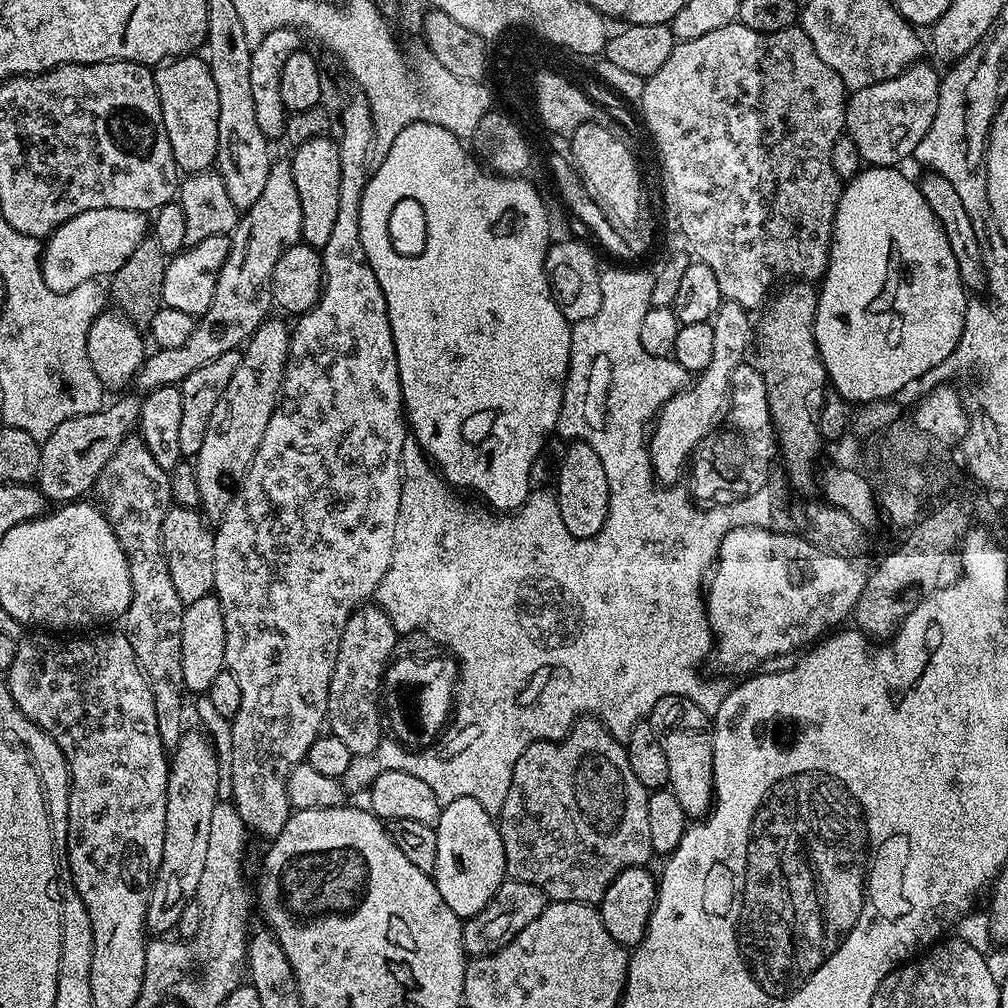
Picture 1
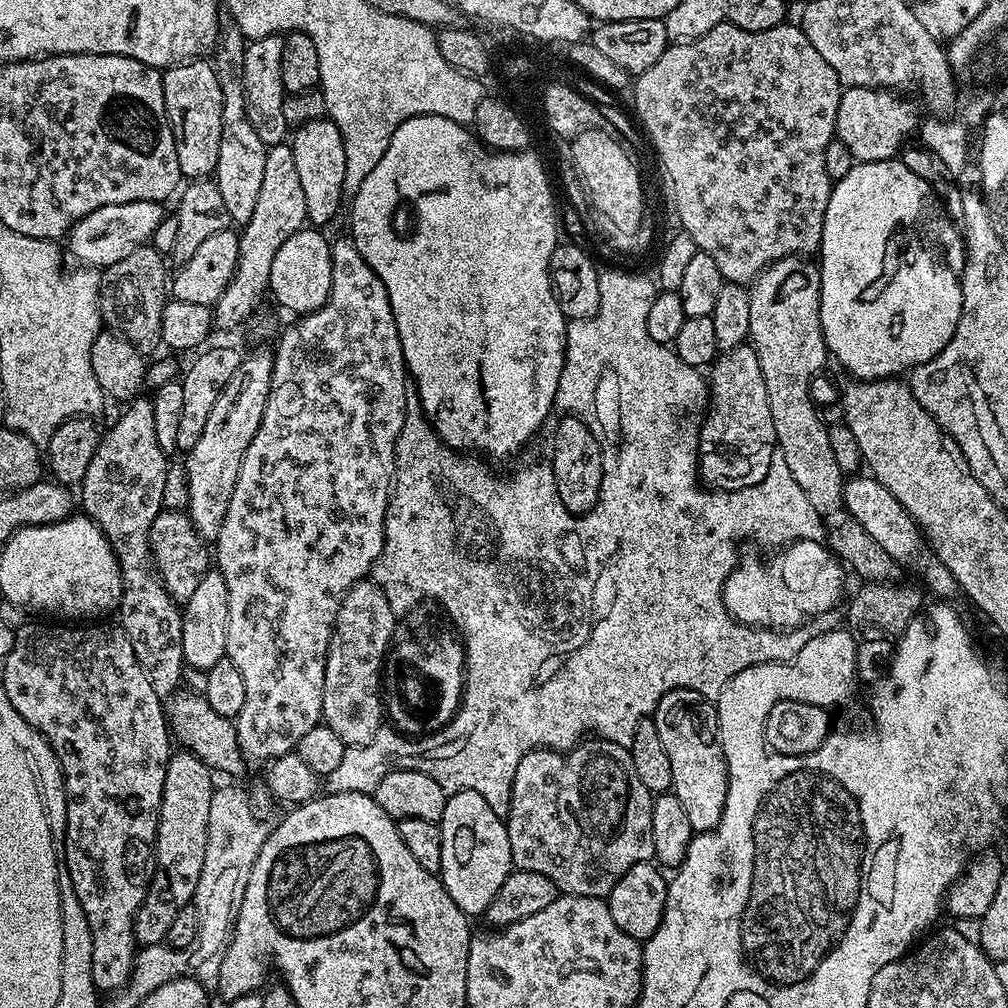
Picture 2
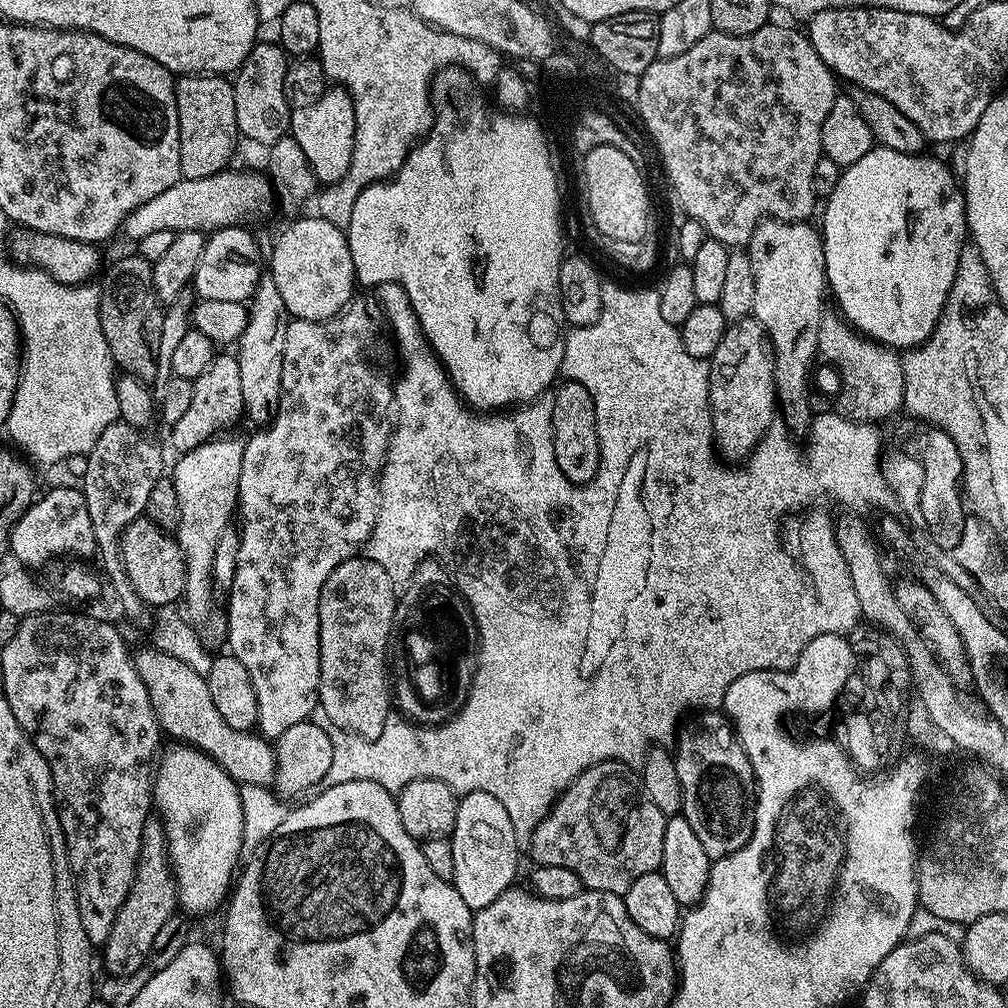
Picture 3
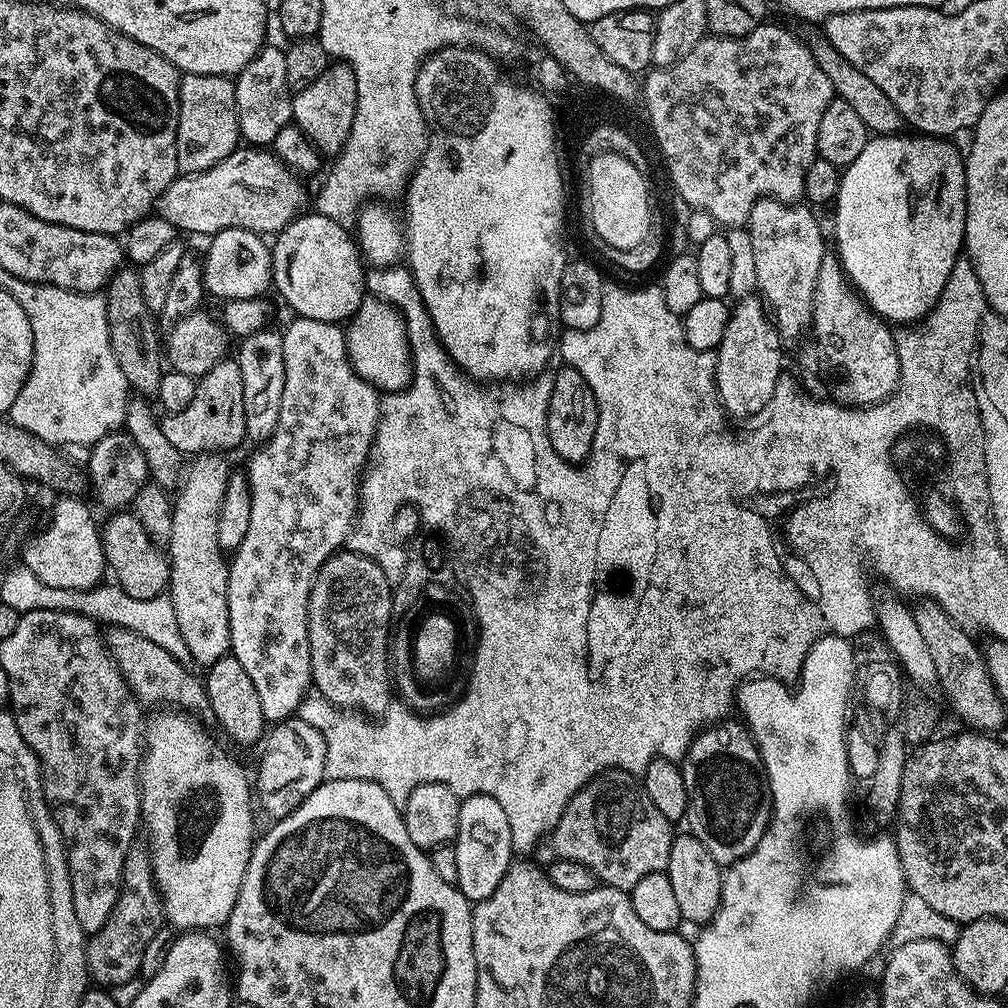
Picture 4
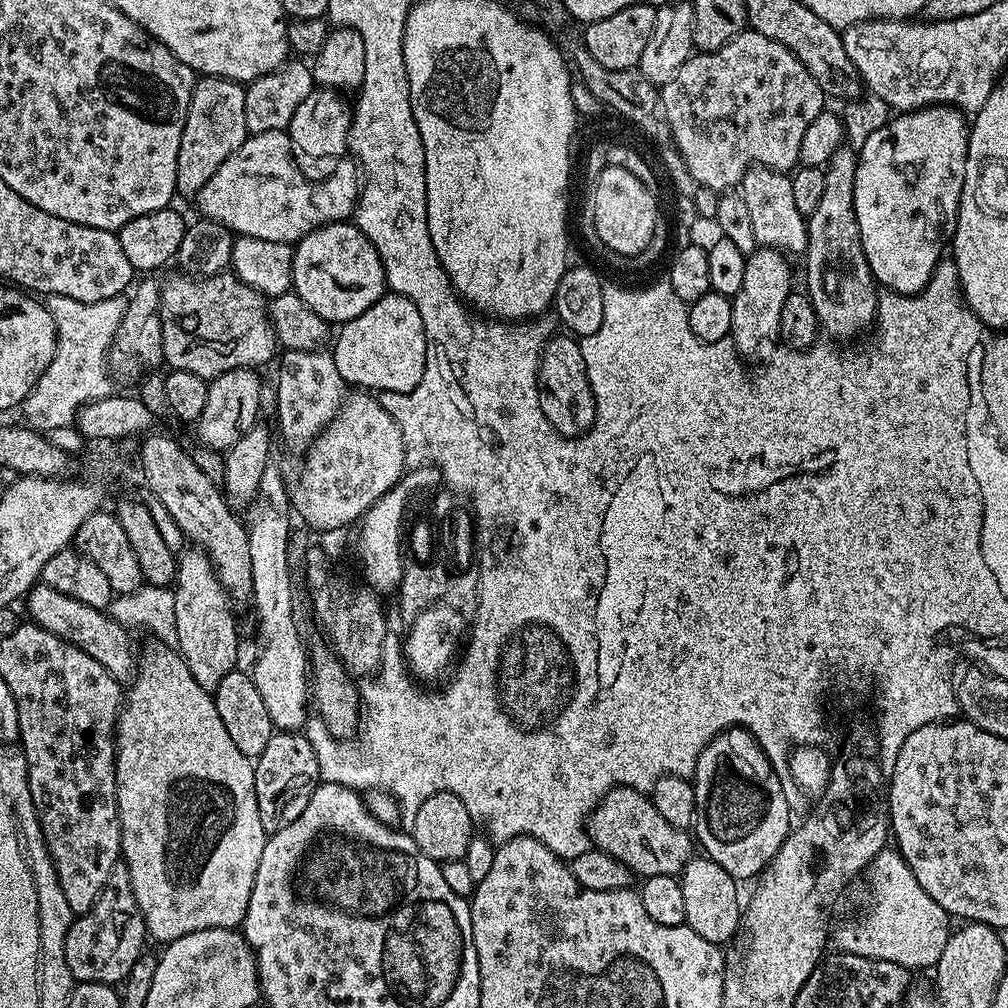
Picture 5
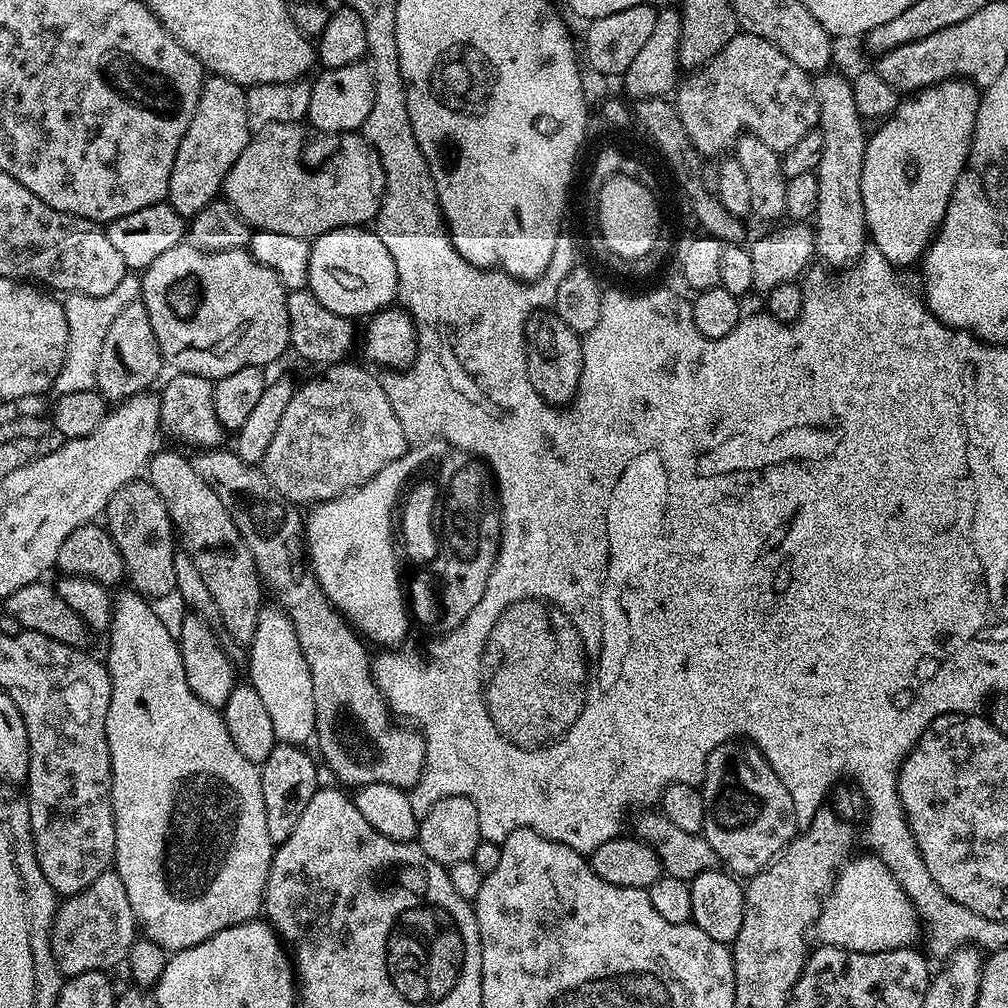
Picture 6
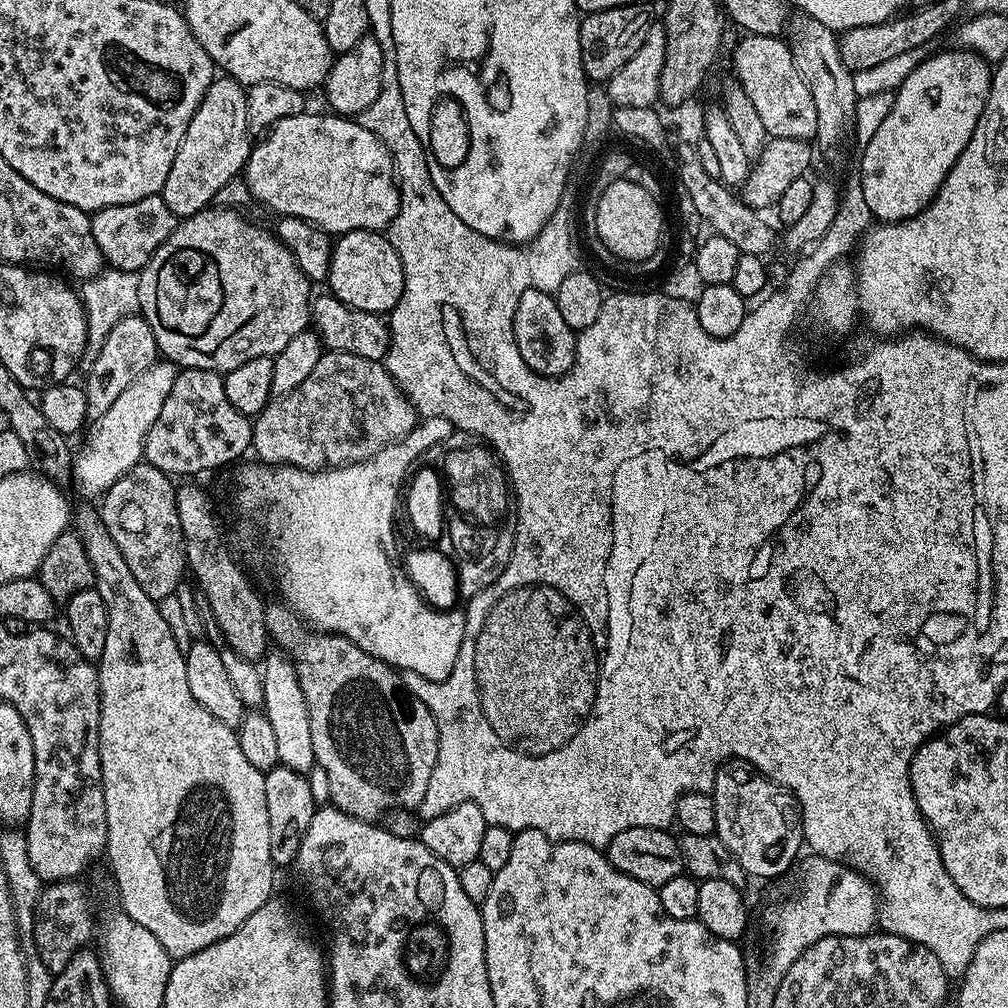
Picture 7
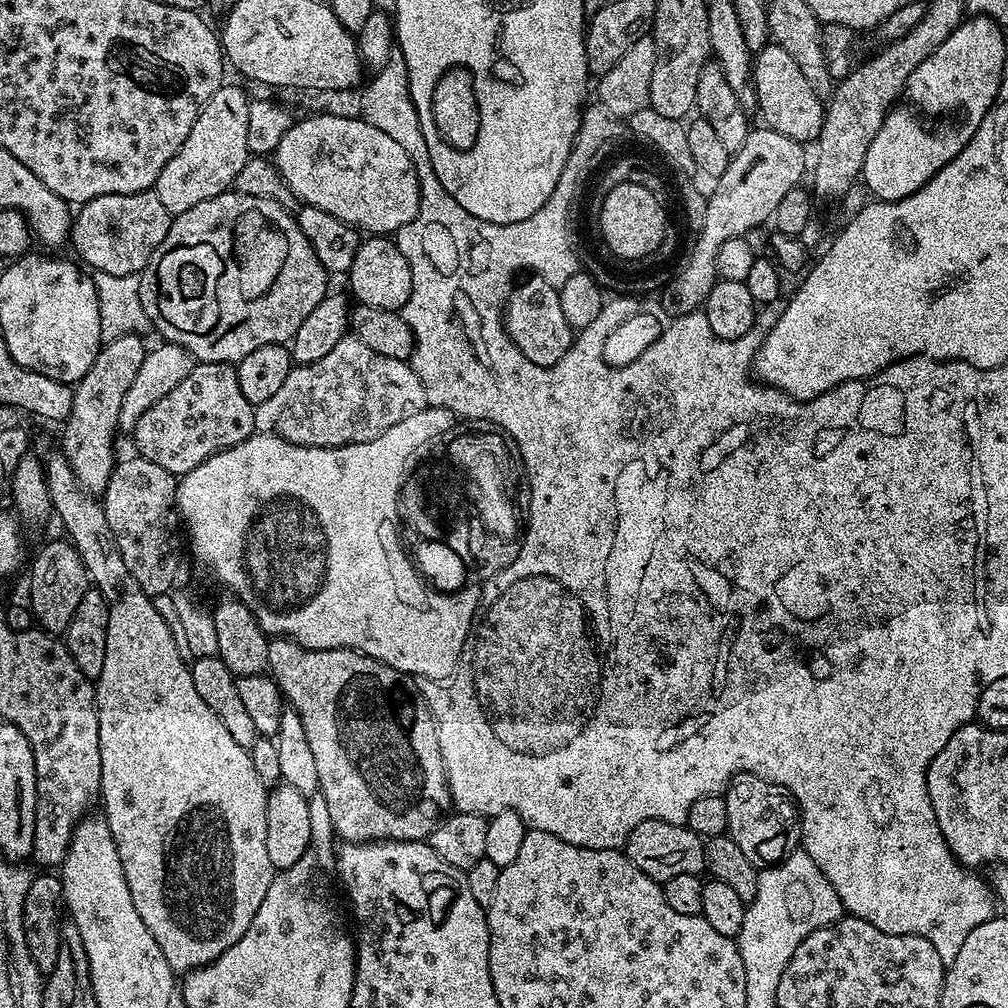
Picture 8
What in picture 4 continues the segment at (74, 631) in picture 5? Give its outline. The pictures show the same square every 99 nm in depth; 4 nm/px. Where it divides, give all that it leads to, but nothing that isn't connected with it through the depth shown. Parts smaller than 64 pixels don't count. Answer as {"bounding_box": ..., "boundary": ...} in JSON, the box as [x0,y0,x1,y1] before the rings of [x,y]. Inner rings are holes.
{"bounding_box":[102,627,206,708],"boundary":[[[109,627],[105,632],[108,633],[103,633],[102,640],[108,655],[112,657],[116,669],[124,676],[124,681],[128,683],[128,691],[136,697],[137,701],[166,700],[184,708],[187,708],[186,706],[196,708],[199,704],[205,703],[206,693],[203,683],[199,679],[195,680],[187,672],[189,669],[178,663],[166,650],[162,650],[161,646],[132,630]]]}

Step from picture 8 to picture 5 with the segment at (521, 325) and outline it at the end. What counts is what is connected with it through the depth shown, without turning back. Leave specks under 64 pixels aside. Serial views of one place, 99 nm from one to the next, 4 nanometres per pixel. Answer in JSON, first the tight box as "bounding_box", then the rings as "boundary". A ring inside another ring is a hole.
{"bounding_box":[536,335,596,438],"boundary":[[[571,335],[556,336],[540,350],[540,365],[536,371],[536,389],[542,414],[554,426],[559,436],[569,438],[588,432],[596,420],[596,399],[588,381],[588,367],[582,358],[579,343]]]}

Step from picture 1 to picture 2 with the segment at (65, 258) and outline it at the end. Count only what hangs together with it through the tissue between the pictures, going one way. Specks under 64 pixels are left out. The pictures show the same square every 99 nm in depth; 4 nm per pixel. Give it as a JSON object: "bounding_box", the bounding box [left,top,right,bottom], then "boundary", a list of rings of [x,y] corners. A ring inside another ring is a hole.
{"bounding_box":[72,200,165,270],"boundary":[[[154,200],[102,206],[84,216],[72,228],[72,250],[80,262],[100,270],[110,267],[114,262],[122,262],[126,254],[134,254],[134,250],[145,247],[151,241],[154,230],[158,230],[158,226],[165,220],[164,207],[163,203]]]}

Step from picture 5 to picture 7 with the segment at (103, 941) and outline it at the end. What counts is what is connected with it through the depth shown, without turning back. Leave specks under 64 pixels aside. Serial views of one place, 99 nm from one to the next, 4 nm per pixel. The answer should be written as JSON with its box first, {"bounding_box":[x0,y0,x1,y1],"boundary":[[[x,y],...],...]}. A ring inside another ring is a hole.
{"bounding_box":[34,879,98,974],"boundary":[[[79,879],[57,880],[41,887],[40,897],[34,910],[34,946],[38,946],[38,958],[46,965],[46,970],[54,974],[63,970],[66,962],[85,951],[98,932],[96,912],[92,900]]]}

